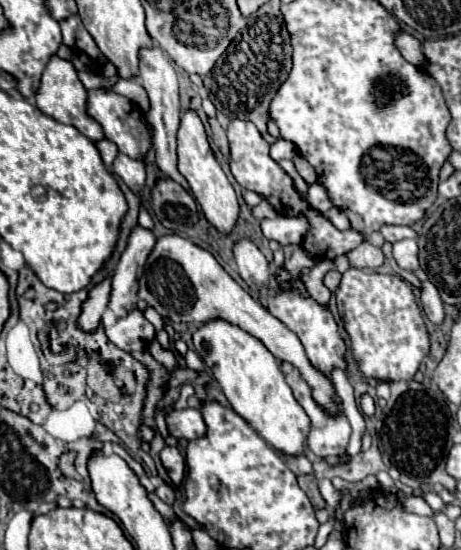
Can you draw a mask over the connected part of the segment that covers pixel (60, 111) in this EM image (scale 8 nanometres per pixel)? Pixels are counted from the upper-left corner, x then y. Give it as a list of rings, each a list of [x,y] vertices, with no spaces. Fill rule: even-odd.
[[[58,54],[50,56],[50,60],[48,60],[44,72],[42,72],[42,84],[40,84],[40,90],[36,94],[36,106],[44,114],[48,114],[50,118],[78,128],[90,140],[104,138],[102,128],[98,126],[98,122],[94,122],[90,116],[86,116],[86,88],[82,86],[76,68],[72,66],[70,60],[64,60]]]

